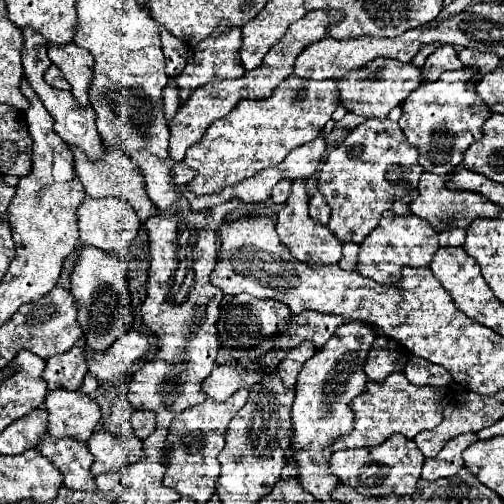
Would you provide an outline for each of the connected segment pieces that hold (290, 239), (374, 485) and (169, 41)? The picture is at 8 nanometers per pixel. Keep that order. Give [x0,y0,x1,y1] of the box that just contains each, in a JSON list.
[[276,179,342,265],[330,435,424,497],[162,31,186,77]]

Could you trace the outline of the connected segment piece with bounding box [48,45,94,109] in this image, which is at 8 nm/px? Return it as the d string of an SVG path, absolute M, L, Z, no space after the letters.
M78 45L48 47L48 57L64 73L64 79L70 83L70 93L78 101L78 107L90 107L88 89L94 73L94 57Z

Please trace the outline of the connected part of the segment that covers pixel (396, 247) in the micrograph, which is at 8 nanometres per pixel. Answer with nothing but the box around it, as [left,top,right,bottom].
[358,211,438,285]

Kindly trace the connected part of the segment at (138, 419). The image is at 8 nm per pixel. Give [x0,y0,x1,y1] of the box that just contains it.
[132,411,156,439]

